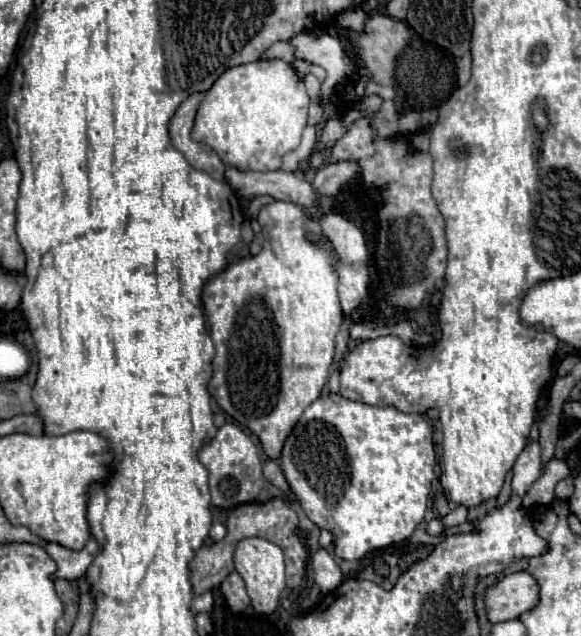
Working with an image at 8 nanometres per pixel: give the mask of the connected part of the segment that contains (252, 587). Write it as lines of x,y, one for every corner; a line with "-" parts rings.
247,539
237,545
233,561
235,561
235,571
243,577
245,585
247,585
247,593
251,597
253,609
257,613
273,613
279,603
279,595
285,589
283,551
267,539

